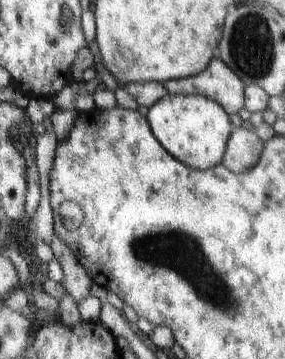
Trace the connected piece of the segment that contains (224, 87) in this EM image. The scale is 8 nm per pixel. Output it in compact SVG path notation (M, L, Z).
M211 59L199 74L162 83L172 95L201 95L216 102L227 116L237 114L244 106L244 84L219 59Z

